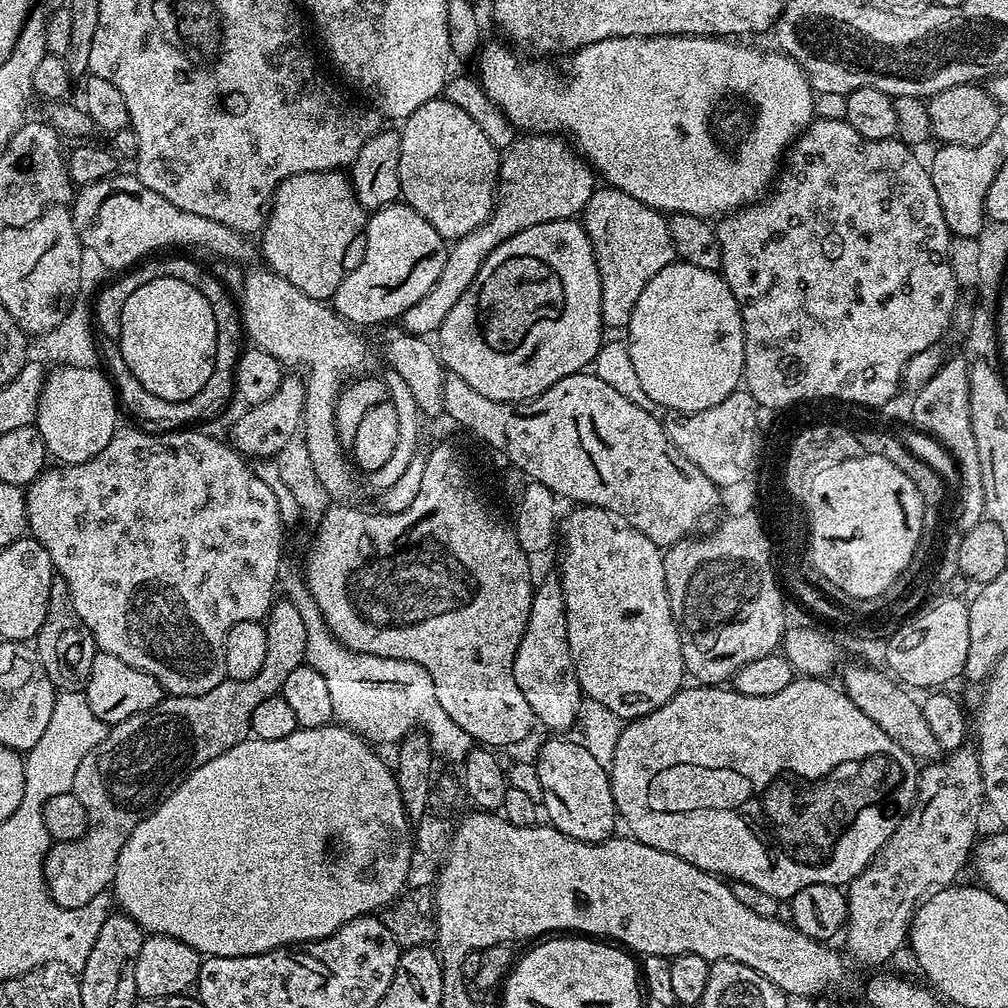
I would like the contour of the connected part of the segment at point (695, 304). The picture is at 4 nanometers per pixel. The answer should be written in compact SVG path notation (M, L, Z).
M674 262L658 270L658 274L646 282L646 290L642 290L634 305L634 314L630 314L626 343L630 362L634 362L634 370L646 394L668 412L697 412L718 406L722 398L730 398L730 394L741 387L744 378L742 314L719 271L702 270L702 266L683 262Z

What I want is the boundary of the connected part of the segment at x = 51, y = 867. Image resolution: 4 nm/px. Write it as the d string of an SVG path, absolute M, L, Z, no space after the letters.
M277 599L266 617L266 627L266 662L262 662L262 670L258 670L254 678L225 678L221 684L214 686L214 690L197 696L165 695L150 710L134 714L121 724L111 725L106 738L102 738L102 742L98 742L98 746L94 746L94 750L90 750L90 754L78 762L71 791L78 802L86 806L88 828L82 838L61 840L48 849L44 859L44 877L48 883L48 893L55 904L63 908L81 908L86 906L86 902L105 895L112 883L118 854L122 846L126 846L126 838L130 838L134 826L138 826L138 822L168 797L191 772L198 770L198 766L210 762L210 758L218 758L218 754L226 754L226 750L245 740L250 732L250 714L254 706L261 704L265 698L277 695L287 676L304 663L306 626L293 601Z

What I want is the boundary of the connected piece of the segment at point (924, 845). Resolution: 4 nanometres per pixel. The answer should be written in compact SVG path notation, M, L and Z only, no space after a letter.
M965 746L956 752L949 752L943 758L925 763L919 769L920 786L916 790L915 804L902 818L898 830L890 834L886 846L882 846L882 850L878 850L878 854L868 863L866 870L862 870L862 874L858 874L847 885L847 955L850 960L852 955L854 963L876 969L887 965L894 952L906 944L908 928L912 925L912 915L916 913L917 906L938 889L951 888L961 879L960 871L967 860L969 863L978 839L976 831L980 828L980 815L986 812L980 754L975 747L971 747Z

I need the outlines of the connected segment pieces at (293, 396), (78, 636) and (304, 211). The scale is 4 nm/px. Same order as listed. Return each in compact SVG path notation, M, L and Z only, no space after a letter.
M287 371L280 379L278 390L270 399L247 407L244 410L246 412L237 418L230 440L241 455L258 460L277 457L284 445L299 433L304 415L307 383L301 375L298 377L295 374L298 375L295 371Z
M53 575L50 586L50 606L46 610L46 622L38 630L34 638L34 647L50 682L60 690L76 690L87 685L90 666L94 666L94 658L98 651L96 639L90 630L78 618L78 610L74 610L72 600L68 597L70 586L62 577Z
M343 171L298 174L277 186L258 240L258 252L262 260L264 256L263 263L286 278L290 286L298 286L310 298L328 302L345 278L344 259L365 227L366 213Z

